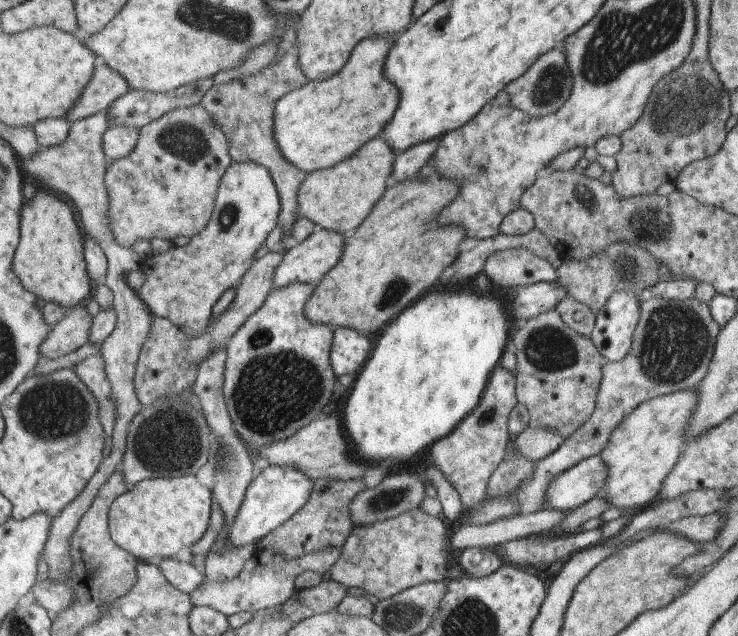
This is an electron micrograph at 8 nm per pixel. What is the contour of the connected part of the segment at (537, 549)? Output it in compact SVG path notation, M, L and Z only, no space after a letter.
M609 506L609 510L599 514L599 526L591 530L577 530L575 534L565 534L565 536L533 536L527 540L515 540L509 542L505 548L499 548L499 554L505 558L507 564L515 566L529 566L529 564L543 564L549 566L555 560L569 558L571 554L597 546L603 542L603 526L609 524L611 520L617 520L623 514L623 510Z

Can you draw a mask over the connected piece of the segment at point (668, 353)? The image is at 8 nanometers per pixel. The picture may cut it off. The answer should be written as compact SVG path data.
M661 296L643 298L639 306L637 328L631 340L631 350L623 360L607 362L601 368L601 378L597 384L591 416L581 424L579 430L575 430L569 438L565 438L565 442L553 454L537 462L535 478L529 480L527 486L519 490L517 498L511 500L501 498L491 504L479 504L475 510L467 512L469 524L489 526L509 516L537 514L543 506L543 496L551 480L561 472L573 468L581 460L599 456L601 450L607 446L611 432L625 416L629 416L635 408L639 408L649 400L671 396L675 392L693 390L703 380L711 364L719 330L721 330L719 324L711 318L709 304L697 300L695 296L691 296L689 300L669 300Z

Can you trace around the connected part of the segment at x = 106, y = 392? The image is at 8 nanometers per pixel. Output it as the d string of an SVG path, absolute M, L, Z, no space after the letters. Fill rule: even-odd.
M89 356L83 364L75 366L75 372L79 374L79 378L91 388L91 392L95 392L95 398L99 400L99 418L103 422L103 428L107 432L107 446L103 452L103 458L107 458L113 448L111 448L111 438L115 434L115 424L117 424L117 408L113 402L113 384L109 382L109 374L107 374L107 366L105 366L105 358L97 356Z

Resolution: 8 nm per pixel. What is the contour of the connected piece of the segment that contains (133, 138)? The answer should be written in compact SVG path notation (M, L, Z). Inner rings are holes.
M125 126L109 128L103 136L103 150L109 160L109 166L129 158L139 144L139 136L141 136L139 128L125 128Z

